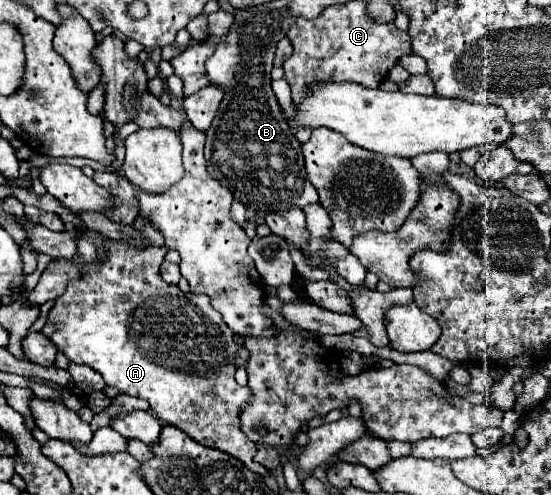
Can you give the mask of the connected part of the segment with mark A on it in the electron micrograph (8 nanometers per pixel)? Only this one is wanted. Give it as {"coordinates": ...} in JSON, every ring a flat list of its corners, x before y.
{"coordinates":[[85,230,85,232,81,234,79,244,77,244,77,254,71,258,71,262,73,262,75,266,81,268,81,274,79,274,77,278,73,278,73,280,67,284,65,294,59,296,59,298,55,300,55,306,51,308,51,312,49,312,49,316,47,316,47,324,43,326,41,332,43,332,43,334,45,334,45,336,47,336,69,360,71,360,71,362,75,362,75,364,85,364,85,366,97,370,97,372,103,376,103,380,105,380,107,386,117,388,121,394,129,394,129,396,137,396,137,398,147,400,147,402,151,404,153,416,157,416,157,418,161,420,161,424,177,426,177,428,183,430,187,436,191,436,195,442,199,442,199,444,203,444,203,446,219,448,219,450,223,450,223,452,235,456,237,460,241,460,249,470,253,470,253,472,257,472,257,474,265,474,267,470,265,470,263,466,259,466,259,464,253,460,253,458,255,458,255,452,257,452,255,442,251,442,251,440,243,434,243,430,241,430,241,426,239,426,241,406,247,404,247,402,251,402,253,394,251,394,251,388,239,386,239,384,235,382,235,370,237,370,235,360,237,360,237,352,239,352,239,344,235,342,235,332,233,332,231,328,227,328,227,324,223,322,221,314,211,306,211,302,209,302,209,298,207,298,205,294,191,294,191,292,185,294,185,292,179,290,179,286,171,286,171,284,163,282,163,278,159,278,159,266,161,266,161,262,163,262,165,252,167,252,165,246,163,246,163,248,155,248,155,246,135,248,135,246,131,246,131,244,127,244,127,242,111,240,109,236,101,234,101,238,103,238,103,250,105,250,105,252,103,252,103,260,101,260,101,258,99,258,99,252,97,252,97,246,95,246,95,242,93,242,93,236,97,236,97,234,99,234,99,232,95,232,95,230]]}

